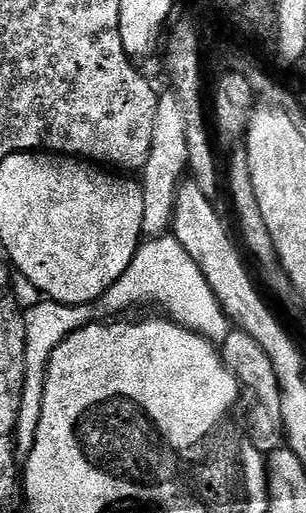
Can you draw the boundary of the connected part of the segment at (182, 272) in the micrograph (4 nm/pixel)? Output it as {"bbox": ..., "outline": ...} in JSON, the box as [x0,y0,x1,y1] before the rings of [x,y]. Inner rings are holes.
{"bbox":[17,234,231,450],"outline":[[[172,234],[155,236],[138,243],[137,253],[131,258],[131,266],[94,303],[60,304],[48,298],[41,298],[38,301],[38,304],[28,305],[25,308],[27,378],[17,423],[17,442],[25,450],[32,448],[37,437],[49,359],[53,351],[73,332],[78,332],[88,324],[104,321],[106,318],[120,317],[128,308],[137,308],[140,304],[158,304],[159,307],[166,308],[169,311],[166,312],[168,319],[175,324],[182,324],[192,332],[198,332],[206,340],[223,341],[231,331],[229,316],[211,290],[203,270],[199,270],[191,254],[183,250],[183,246]]]}

